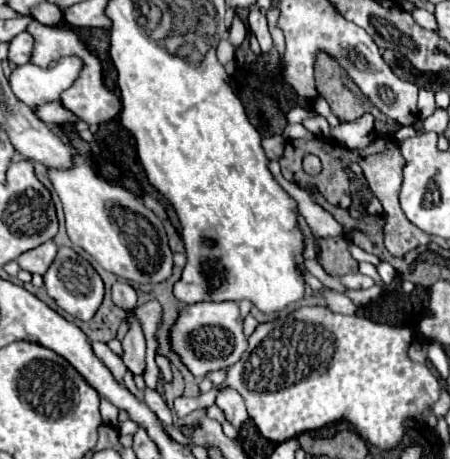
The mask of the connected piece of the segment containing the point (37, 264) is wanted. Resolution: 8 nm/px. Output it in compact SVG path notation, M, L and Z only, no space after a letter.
M51 239L51 241L41 243L39 247L23 253L17 261L19 261L21 269L27 269L31 273L41 273L43 275L47 271L47 267L51 265L51 261L55 259L55 253L57 253L57 245Z

